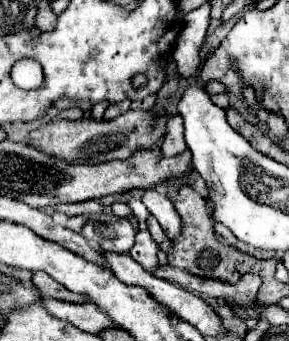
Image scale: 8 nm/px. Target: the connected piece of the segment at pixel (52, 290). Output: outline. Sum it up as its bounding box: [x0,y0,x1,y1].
[33,272,91,304]

